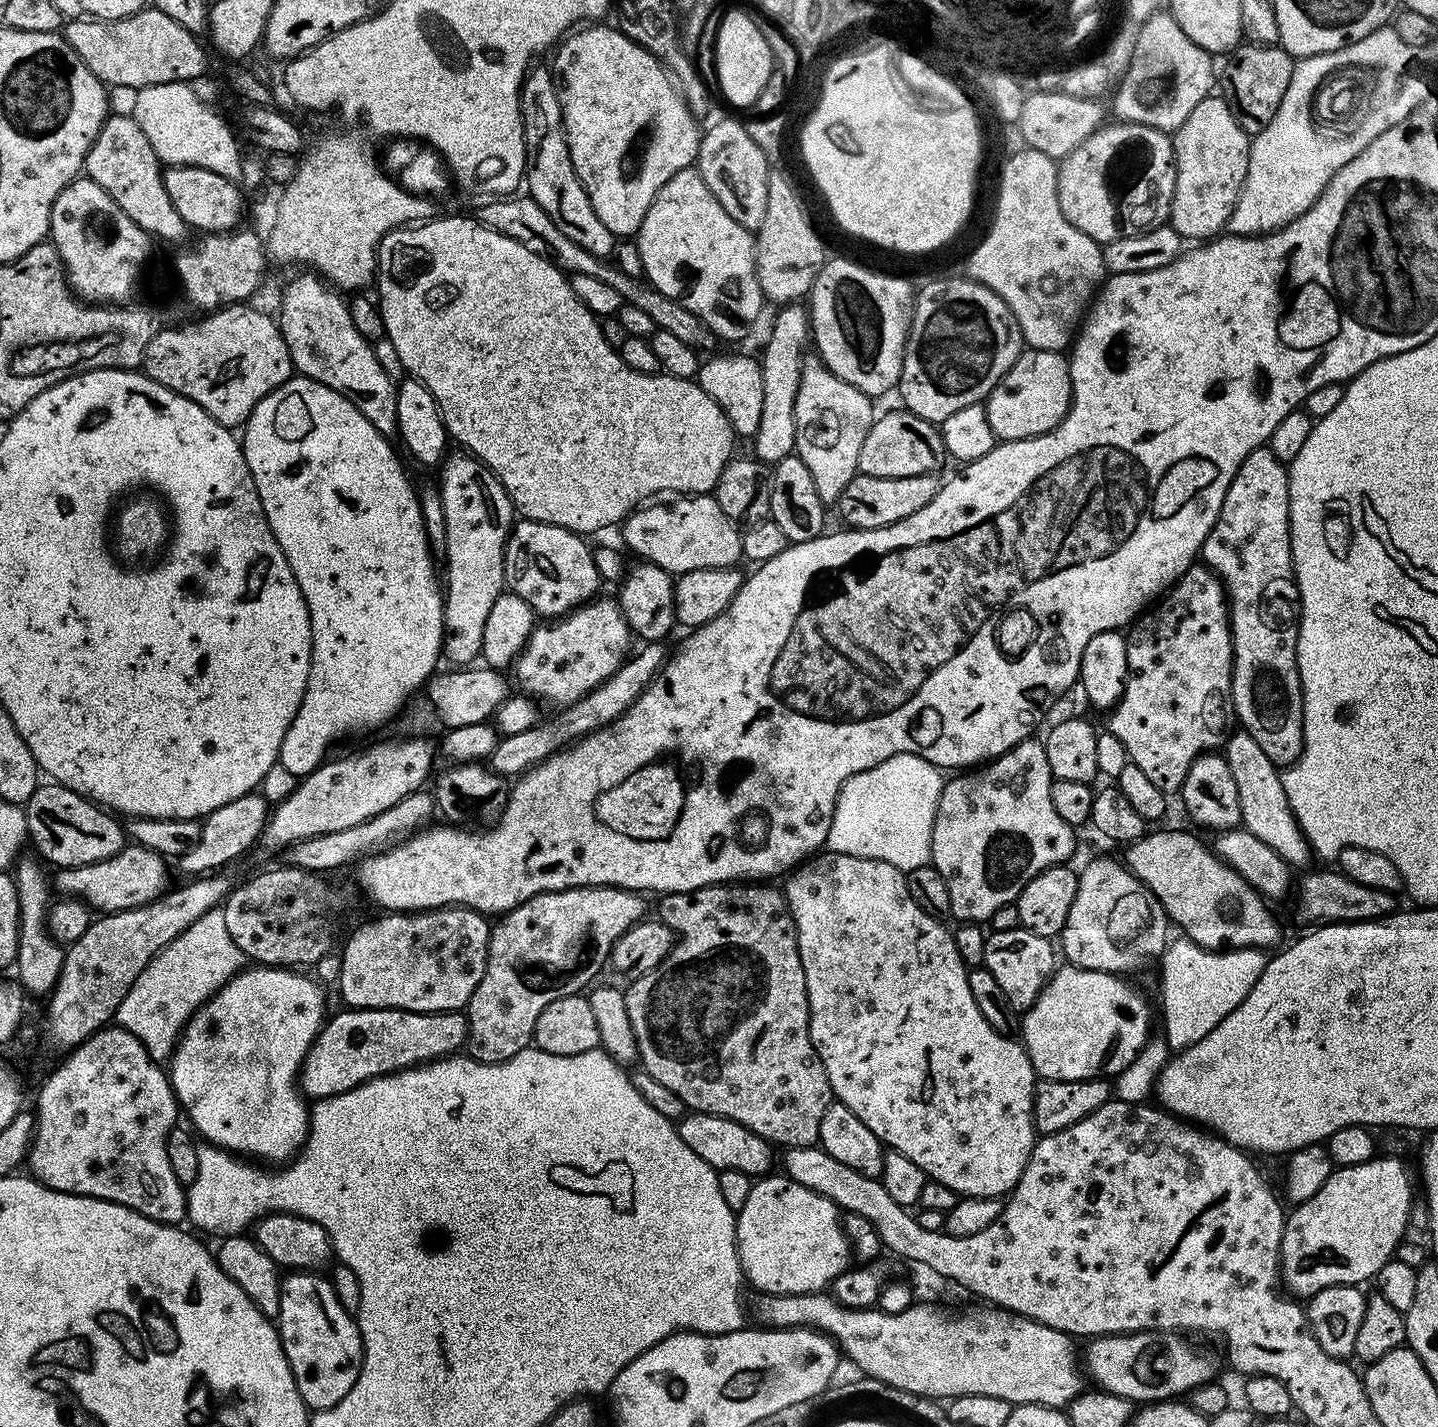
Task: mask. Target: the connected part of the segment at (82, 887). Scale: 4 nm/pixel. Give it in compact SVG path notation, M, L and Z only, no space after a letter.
M126 844L118 854L102 862L76 868L61 868L53 877L60 894L83 900L95 911L107 914L137 908L159 899L167 891L168 866L165 857L139 844Z

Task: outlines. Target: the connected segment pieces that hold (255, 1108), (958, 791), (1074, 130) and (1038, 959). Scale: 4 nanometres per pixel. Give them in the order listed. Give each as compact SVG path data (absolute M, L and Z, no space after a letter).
M248 966L237 972L188 1019L188 1024L181 1032L179 1040L176 1041L176 1051L170 1057L172 1090L176 1093L179 1107L183 1111L184 1108L188 1111L188 1116L192 1119L193 1124L191 1124L191 1127L197 1133L200 1131L205 1136L203 1139L207 1143L215 1144L216 1147L224 1149L225 1152L239 1154L244 1158L255 1158L257 1161L267 1162L272 1166L280 1166L291 1161L296 1153L300 1151L300 1147L304 1145L304 1140L308 1136L308 1113L310 1108L298 1087L297 1080L310 1046L316 1041L316 1035L326 1023L323 990L310 977L299 976L298 973L299 971L279 966Z
M1039 739L1018 742L997 760L989 760L963 774L945 779L932 831L930 864L945 879L950 892L950 910L960 922L991 921L994 910L1016 901L1022 886L1042 870L1063 865L1076 848L1077 833L1054 811L1050 802L1052 771L1046 762L1046 750Z
M1063 90L1025 95L1018 123L1027 147L1046 154L1051 160L1063 160L1082 142L1086 142L1092 132L1101 127L1105 117L1103 118L1104 112L1098 105L1100 104L1095 99L1071 97Z
M1021 927L992 932L988 936L982 966L986 970L990 970L990 974L994 974L998 987L1006 993L1006 1002L1010 1002L1010 1006L1014 1006L1014 1010L1018 1014L1028 1011L1058 967L1058 961L1056 961L1058 952L1054 944L1054 949L1052 949L1052 944L1053 941L1049 937L1039 936Z

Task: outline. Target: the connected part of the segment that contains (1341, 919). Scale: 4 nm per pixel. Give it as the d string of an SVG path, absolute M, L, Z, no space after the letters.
M1308 870L1299 877L1295 889L1296 916L1304 926L1319 926L1322 924L1357 924L1363 920L1382 920L1397 911L1397 893L1387 892L1374 886L1362 886L1362 882L1354 882L1344 872L1312 872Z

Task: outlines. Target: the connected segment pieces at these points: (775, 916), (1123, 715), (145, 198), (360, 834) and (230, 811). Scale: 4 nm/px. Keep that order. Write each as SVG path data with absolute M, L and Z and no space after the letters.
M729 882L712 884L708 888L689 892L661 895L658 916L672 927L675 940L670 954L657 968L627 985L629 988L626 988L626 1010L630 1010L630 1026L634 1026L634 1038L640 1051L638 1060L643 1071L658 1078L658 1082L664 1083L670 1090L674 1090L674 1094L682 1098L685 1109L730 1118L746 1126L746 1130L758 1134L769 1144L781 1144L781 1149L784 1150L811 1148L820 1143L818 1126L822 1126L822 1114L826 1114L826 1110L834 1102L834 1097L830 1078L826 1078L826 1066L822 1066L822 1058L818 1058L818 1050L814 1050L814 1042L810 1038L806 974L798 950L794 918L790 914L783 891L779 887L771 888L770 885L768 882Z
M1203 563L1193 564L1163 593L1159 602L1153 603L1127 629L1126 639L1128 681L1122 698L1111 709L1109 716L1112 717L1106 724L1107 731L1112 732L1122 746L1126 746L1130 763L1143 770L1158 790L1165 794L1179 793L1192 763L1202 755L1215 753L1223 745L1229 731L1232 626L1228 619L1228 597L1220 579Z
M109 115L84 159L83 171L87 179L98 182L98 186L102 186L102 190L106 190L106 194L110 194L114 202L118 202L122 214L126 214L130 222L134 222L157 241L180 240L187 232L190 232L190 225L182 218L182 214L178 214L178 210L174 208L174 202L170 200L170 194L167 193L160 159L154 154L150 141L147 140L146 134L142 134L142 129L138 127L138 122L132 115Z
M427 791L414 792L404 798L397 805L390 806L376 817L370 817L368 821L360 825L350 826L346 830L337 830L334 833L318 834L314 837L306 837L297 840L283 849L283 863L293 868L304 868L307 872L328 874L331 868L340 868L343 864L351 865L365 856L383 852L385 848L402 840L407 840L414 832L429 823L434 816L434 800Z
M259 791L247 792L242 798L234 798L234 802L226 802L209 816L203 817L198 842L179 857L178 864L188 874L208 874L220 870L223 864L236 860L252 843L259 841L264 834L264 823L270 815L270 804Z

